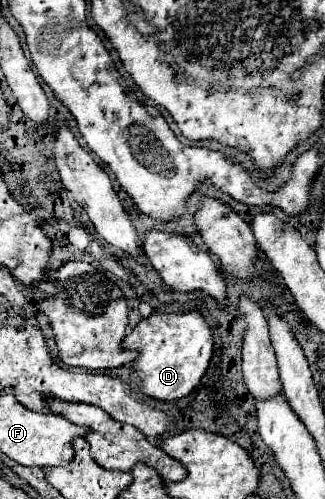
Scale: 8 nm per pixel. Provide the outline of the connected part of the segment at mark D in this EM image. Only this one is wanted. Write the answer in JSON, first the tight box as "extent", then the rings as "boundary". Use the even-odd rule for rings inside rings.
{"extent":[123,309,213,401],"boundary":[[[191,309],[183,313],[151,313],[147,319],[139,321],[139,325],[123,339],[123,347],[139,351],[137,373],[141,379],[139,383],[141,393],[161,401],[175,401],[189,395],[205,375],[209,361],[213,357],[213,333],[199,309]]]}

